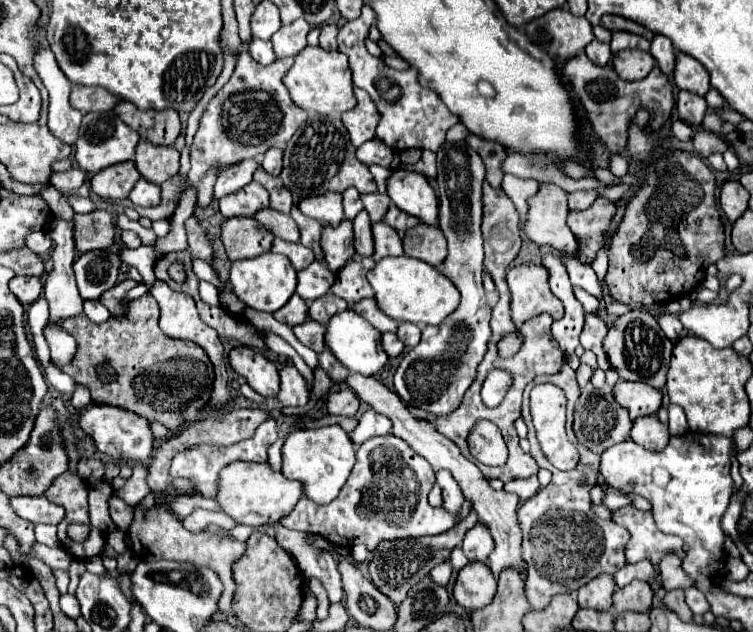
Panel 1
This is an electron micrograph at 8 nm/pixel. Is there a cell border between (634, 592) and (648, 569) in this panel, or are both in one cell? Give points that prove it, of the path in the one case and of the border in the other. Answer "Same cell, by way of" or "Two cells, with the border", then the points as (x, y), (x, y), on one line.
Two cells, with the border (617, 589), (624, 588), (624, 586), (627, 586), (628, 584), (630, 584), (630, 582), (633, 582), (634, 580), (650, 582), (652, 588), (654, 588)

